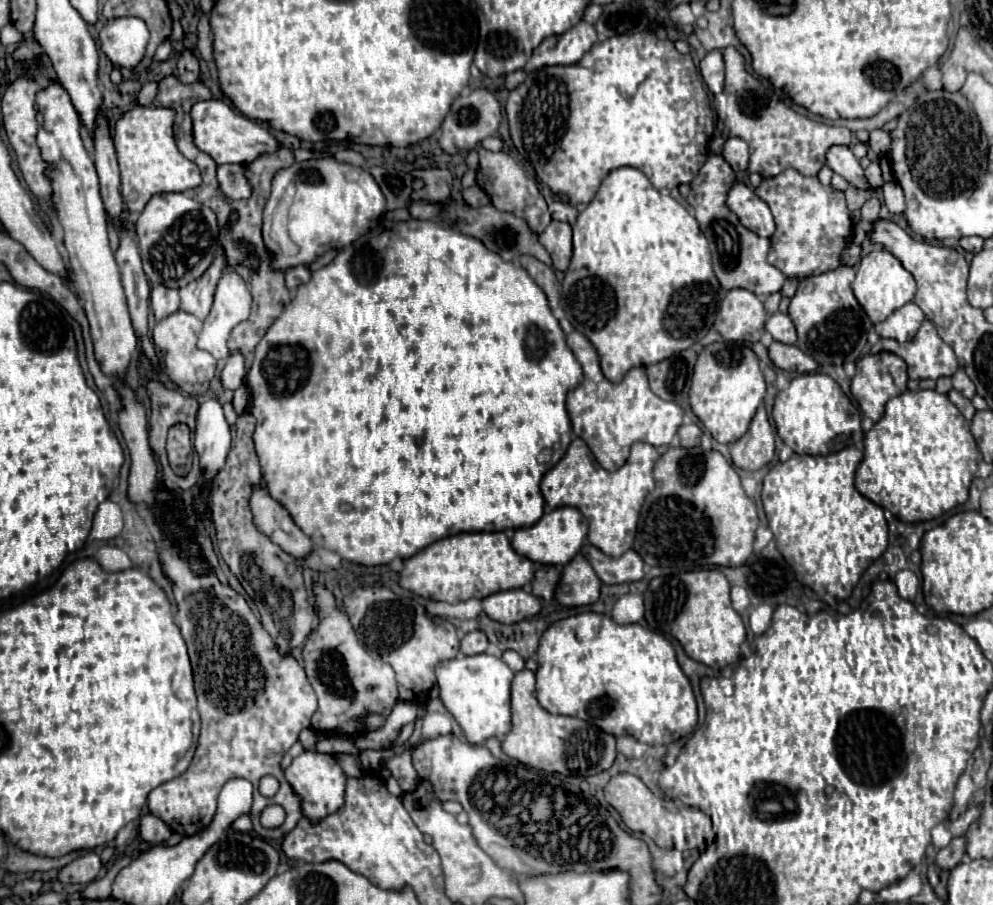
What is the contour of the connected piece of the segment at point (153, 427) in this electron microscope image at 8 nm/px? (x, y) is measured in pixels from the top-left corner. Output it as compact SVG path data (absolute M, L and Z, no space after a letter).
M158 380L146 384L150 398L150 440L164 440L170 426L176 422L194 422L198 400L180 390L166 388Z

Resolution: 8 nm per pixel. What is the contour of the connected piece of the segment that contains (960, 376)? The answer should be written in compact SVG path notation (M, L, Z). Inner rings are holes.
M962 368L952 376L952 386L954 386L960 394L964 394L966 398L970 398L970 400L972 400L974 394L976 394L976 392L974 392L974 384L972 384L972 380L966 376L966 372L964 372Z

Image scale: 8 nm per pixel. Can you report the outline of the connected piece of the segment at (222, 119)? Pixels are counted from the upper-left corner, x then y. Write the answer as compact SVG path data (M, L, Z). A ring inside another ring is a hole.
M202 100L192 106L192 134L194 144L198 150L212 156L216 164L250 164L258 154L272 152L278 148L278 142L272 138L268 130L258 126L256 122L244 118L242 114L234 112L222 100Z

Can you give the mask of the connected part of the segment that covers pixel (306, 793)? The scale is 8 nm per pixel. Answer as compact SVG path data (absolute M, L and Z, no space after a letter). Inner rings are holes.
M316 750L302 752L298 758L290 762L290 766L284 770L286 780L292 784L292 788L302 796L302 812L310 820L320 820L332 812L336 812L344 804L344 770L336 764L334 756L320 754Z

